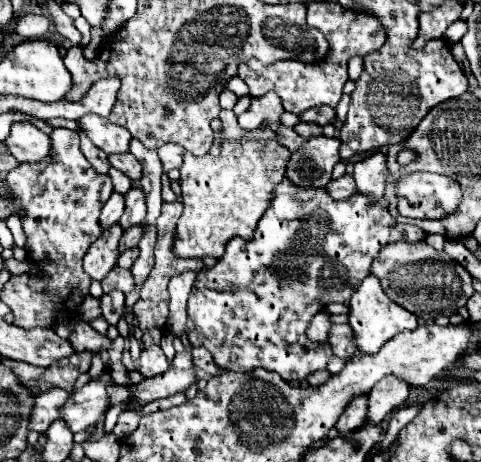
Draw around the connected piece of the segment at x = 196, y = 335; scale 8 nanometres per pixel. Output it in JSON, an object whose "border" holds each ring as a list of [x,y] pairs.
{"border":[[[284,180],[280,188],[276,188],[272,202],[268,210],[270,216],[266,214],[264,220],[260,220],[252,240],[228,240],[218,264],[200,270],[196,276],[188,296],[186,332],[192,346],[208,348],[220,368],[232,372],[264,368],[280,374],[284,380],[306,380],[314,370],[326,368],[332,358],[327,342],[315,342],[306,336],[308,320],[328,302],[328,286],[324,284],[330,284],[330,302],[348,304],[354,288],[368,276],[368,268],[384,244],[398,240],[420,242],[426,234],[416,226],[398,224],[396,218],[390,216],[384,198],[376,204],[368,204],[364,196],[336,202],[320,188],[292,188],[292,184]]]}

